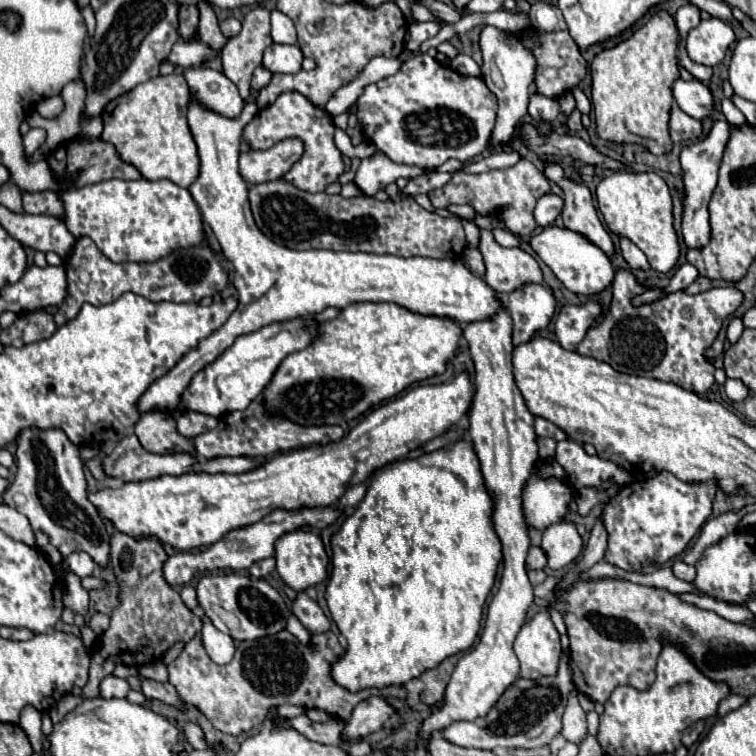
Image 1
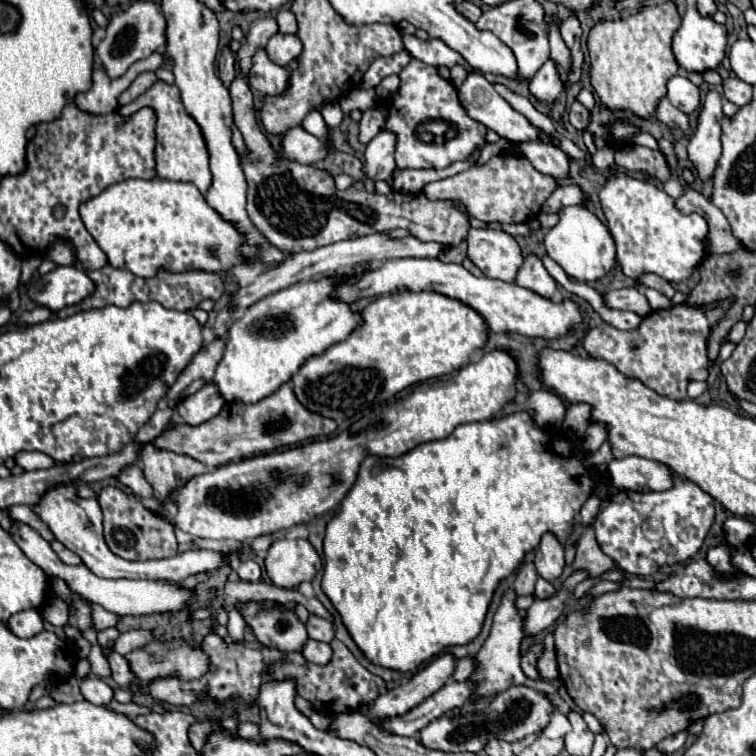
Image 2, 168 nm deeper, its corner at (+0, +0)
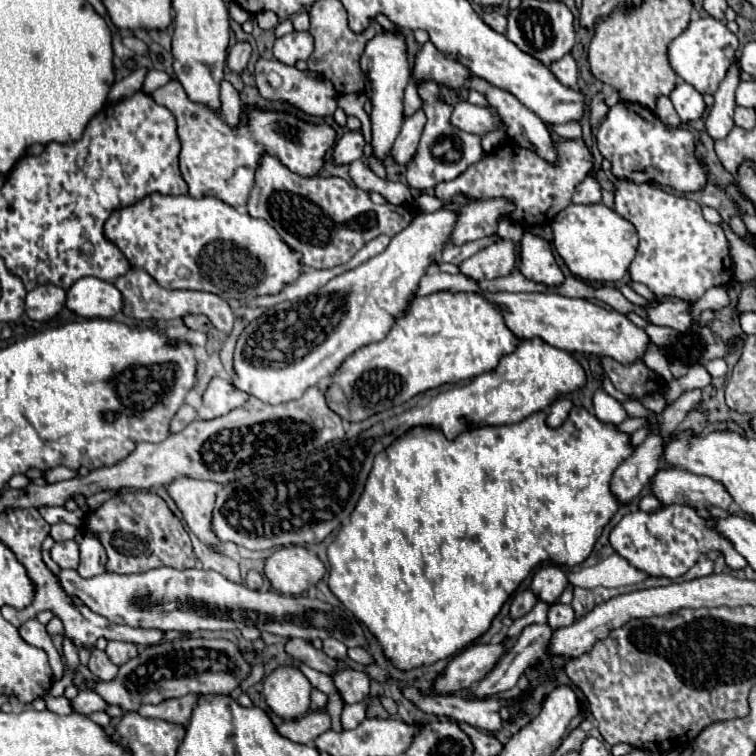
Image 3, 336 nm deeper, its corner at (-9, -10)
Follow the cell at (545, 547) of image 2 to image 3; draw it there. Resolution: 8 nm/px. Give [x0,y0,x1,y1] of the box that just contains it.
[531,566,567,604]

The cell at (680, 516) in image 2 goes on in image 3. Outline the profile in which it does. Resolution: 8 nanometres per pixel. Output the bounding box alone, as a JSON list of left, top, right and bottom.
[609,506,747,578]

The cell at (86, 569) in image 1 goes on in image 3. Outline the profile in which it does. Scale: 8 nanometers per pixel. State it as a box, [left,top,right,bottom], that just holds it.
[49,540,79,568]

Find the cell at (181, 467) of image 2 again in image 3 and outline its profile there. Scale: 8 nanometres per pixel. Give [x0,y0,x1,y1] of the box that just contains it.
[167,478,223,552]

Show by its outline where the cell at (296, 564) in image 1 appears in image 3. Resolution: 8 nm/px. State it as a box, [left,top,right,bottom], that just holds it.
[265,546,325,596]

